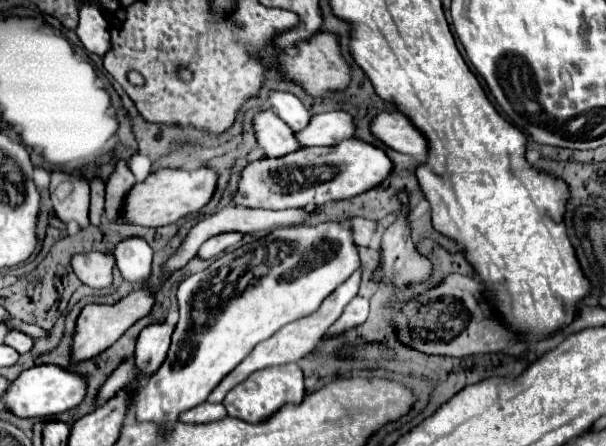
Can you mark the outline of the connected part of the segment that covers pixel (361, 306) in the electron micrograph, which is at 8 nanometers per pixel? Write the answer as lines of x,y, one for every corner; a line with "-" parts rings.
354,297
350,301
350,305
346,305
342,317
334,323
334,329
336,331
346,331
346,329
352,329
352,327
358,327
366,321
368,317
368,299
364,297

